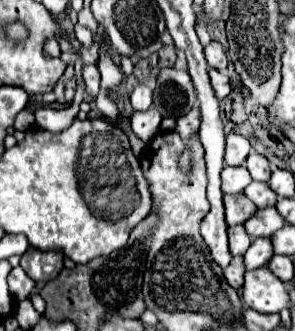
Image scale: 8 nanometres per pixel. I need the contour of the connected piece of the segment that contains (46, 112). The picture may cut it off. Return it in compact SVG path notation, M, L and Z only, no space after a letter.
M81 58L77 60L74 66L76 80L76 92L71 105L63 107L63 109L55 109L55 107L37 107L33 113L35 113L35 125L39 129L47 129L51 133L61 133L65 131L67 127L71 127L71 123L75 121L79 111L80 104L86 97L85 86L82 80L82 67L83 63Z

